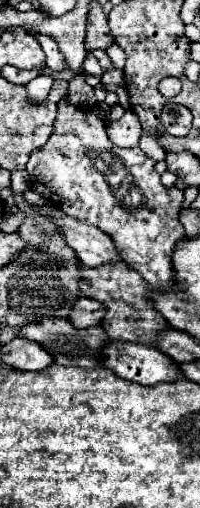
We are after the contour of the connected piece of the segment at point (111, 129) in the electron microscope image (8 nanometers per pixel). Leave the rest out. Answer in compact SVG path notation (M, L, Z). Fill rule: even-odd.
M127 111L121 119L107 123L109 139L119 147L139 145L141 139L141 123L133 111Z

